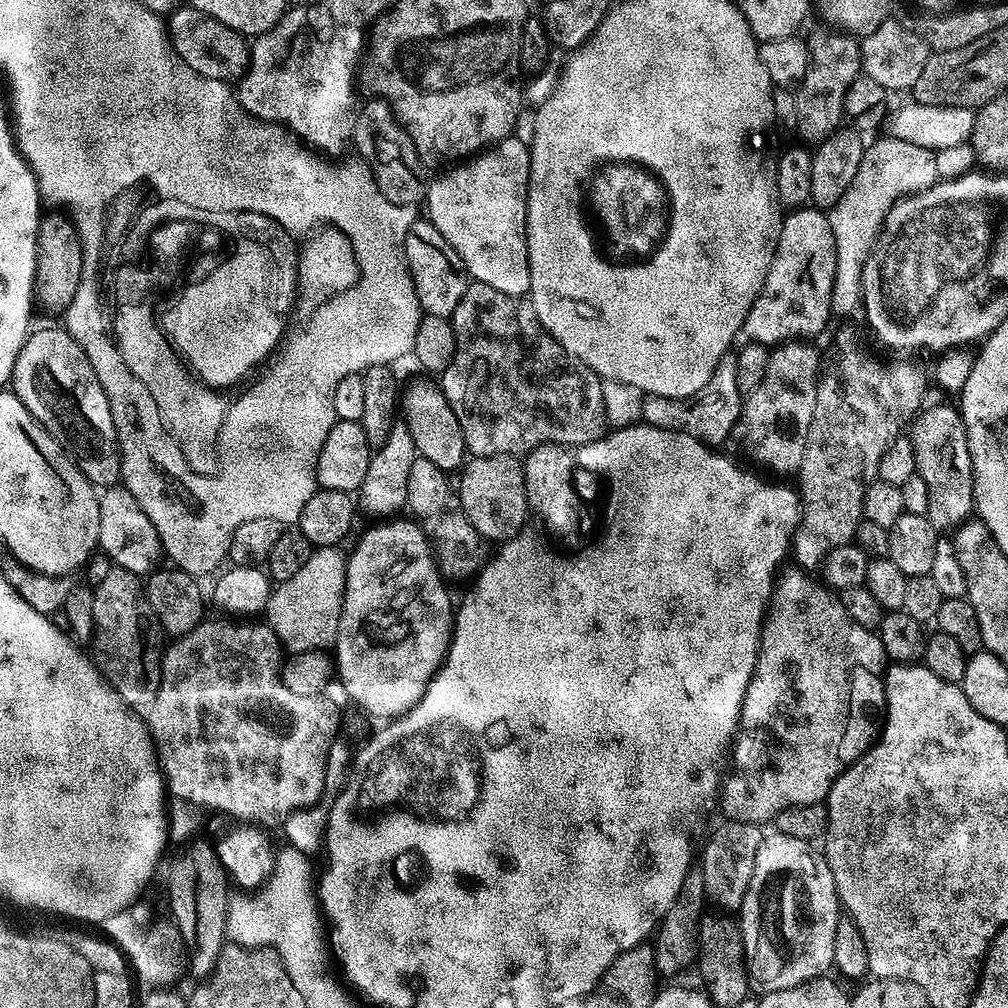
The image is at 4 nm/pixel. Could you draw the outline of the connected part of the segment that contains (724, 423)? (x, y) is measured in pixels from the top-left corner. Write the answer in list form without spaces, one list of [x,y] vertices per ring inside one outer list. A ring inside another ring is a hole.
[[[729,354],[722,358],[722,362],[718,362],[710,382],[706,382],[702,390],[698,390],[687,400],[645,395],[640,419],[655,428],[681,432],[709,446],[720,446],[728,435],[731,437],[735,433],[741,411],[742,393],[738,382],[738,362],[735,355]]]

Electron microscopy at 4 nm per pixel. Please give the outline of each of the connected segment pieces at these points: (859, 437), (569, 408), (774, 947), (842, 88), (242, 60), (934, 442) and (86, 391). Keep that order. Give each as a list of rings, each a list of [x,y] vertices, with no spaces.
[[[844,340],[840,344],[840,353],[836,356],[836,376],[840,379],[840,384],[836,380],[831,380],[828,374],[821,375],[820,383],[818,384],[818,398],[814,406],[814,418],[812,425],[808,431],[808,440],[804,444],[804,457],[798,469],[800,475],[800,484],[798,490],[802,495],[802,509],[800,511],[800,525],[794,533],[794,541],[790,546],[791,553],[803,571],[812,574],[814,570],[823,569],[824,561],[829,554],[834,550],[838,550],[838,546],[843,544],[851,544],[856,539],[856,531],[860,525],[860,521],[864,519],[864,499],[868,487],[879,477],[880,463],[882,462],[882,454],[886,454],[886,449],[890,447],[890,442],[894,442],[894,438],[898,438],[901,434],[913,423],[914,417],[921,411],[924,400],[924,372],[920,368],[914,368],[910,364],[883,364],[880,360],[875,360],[872,356],[867,356],[866,353],[860,352],[860,348],[856,344],[851,344],[850,341]]]
[[[469,283],[466,294],[462,294],[462,302],[454,310],[450,318],[454,326],[454,338],[456,339],[456,349],[454,358],[450,366],[446,366],[444,372],[439,373],[438,387],[443,392],[450,410],[458,418],[458,422],[464,431],[466,446],[472,456],[493,456],[494,454],[510,454],[511,456],[523,457],[532,451],[533,448],[543,444],[562,444],[565,446],[579,446],[589,444],[595,440],[600,440],[606,435],[609,427],[606,416],[606,406],[603,404],[603,384],[604,380],[597,376],[596,371],[590,366],[586,366],[581,360],[570,355],[558,341],[545,328],[534,310],[531,299],[523,296],[511,296],[502,294],[502,290],[494,290],[494,286],[485,284]]]
[[[775,830],[765,831],[762,846],[758,846],[754,878],[750,878],[746,898],[738,909],[740,936],[744,940],[744,969],[748,971],[748,987],[753,993],[790,990],[790,986],[823,977],[827,973],[824,971],[833,967],[834,932],[842,917],[842,905],[830,866],[812,848],[815,847],[809,841],[789,838]]]
[[[816,28],[806,36],[808,69],[795,89],[798,102],[798,122],[795,131],[800,132],[804,139],[812,140],[811,142],[825,140],[831,132],[841,127],[845,119],[846,90],[850,90],[850,82],[854,82],[854,78],[862,74],[860,40],[847,31],[832,28]]]
[[[187,4],[179,5],[175,11],[169,13],[166,34],[175,52],[203,77],[230,82],[239,79],[247,71],[250,48],[240,33],[222,26],[217,20],[203,15],[201,11],[194,10]]]
[[[936,404],[933,408],[925,407],[915,417],[910,428],[916,455],[916,470],[918,475],[926,478],[926,486],[930,490],[930,510],[927,518],[937,530],[944,528],[959,529],[973,515],[972,503],[972,459],[966,442],[966,430],[960,417],[959,407],[948,404]]]
[[[36,326],[29,331],[26,342],[14,362],[10,388],[11,391],[16,393],[16,397],[20,399],[22,406],[26,406],[28,413],[68,451],[68,456],[76,463],[78,470],[82,470],[82,474],[91,484],[95,484],[97,489],[103,490],[121,483],[118,430],[114,430],[114,414],[110,414],[110,402],[106,402],[106,390],[102,390],[102,382],[98,382],[98,374],[94,374],[94,366],[90,366],[90,358],[86,358],[86,350],[82,350],[82,346],[78,346],[78,342],[74,342],[74,338],[70,335],[67,328],[63,326],[57,326],[57,328],[39,328],[39,326]]]

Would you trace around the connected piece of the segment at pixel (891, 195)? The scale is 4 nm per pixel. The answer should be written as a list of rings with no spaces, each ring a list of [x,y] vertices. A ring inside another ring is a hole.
[[[884,134],[881,140],[876,140],[867,145],[864,149],[864,157],[858,165],[858,174],[854,174],[854,182],[838,198],[834,207],[827,209],[826,215],[830,222],[830,230],[834,234],[834,250],[836,251],[836,269],[834,270],[834,289],[831,291],[830,306],[833,317],[844,317],[850,315],[855,309],[859,309],[862,302],[860,294],[860,280],[862,266],[868,252],[872,249],[872,243],[880,233],[880,227],[884,224],[884,218],[892,203],[895,203],[900,197],[914,192],[921,192],[929,188],[931,184],[936,183],[939,172],[935,162],[935,151],[923,149],[922,146],[916,146],[911,142],[900,141],[891,134]]]

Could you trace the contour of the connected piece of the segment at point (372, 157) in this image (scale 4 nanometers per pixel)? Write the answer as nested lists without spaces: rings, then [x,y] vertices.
[[[372,100],[368,105],[359,109],[356,117],[356,129],[352,132],[351,143],[354,148],[360,151],[359,159],[367,163],[368,167],[372,169],[372,177],[374,182],[378,186],[378,190],[383,194],[390,202],[395,204],[410,204],[413,206],[419,205],[425,199],[426,196],[426,184],[425,181],[420,181],[420,176],[411,168],[410,165],[404,161],[404,148],[396,140],[404,140],[406,136],[405,129],[397,123],[398,117],[389,101],[385,100]]]

